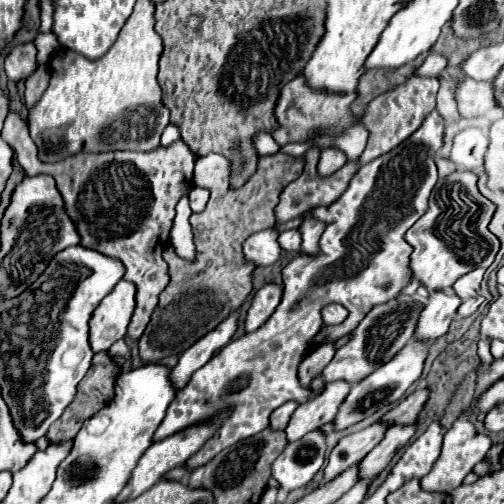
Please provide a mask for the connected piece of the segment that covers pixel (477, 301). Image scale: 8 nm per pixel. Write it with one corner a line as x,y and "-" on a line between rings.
476,296
476,298
468,298
468,300
464,300
464,304
458,308
458,316
462,316
462,318
472,316
472,314
478,310
478,306
480,306
482,302
484,302
482,296

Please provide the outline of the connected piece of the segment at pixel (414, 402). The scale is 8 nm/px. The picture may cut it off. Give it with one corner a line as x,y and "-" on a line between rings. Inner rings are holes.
416,388
408,398
404,398
398,406
394,406
392,410
388,410
380,420
378,424
390,424
390,426
408,426
408,424
414,424
418,412
422,410
424,402
428,398
428,390
424,388

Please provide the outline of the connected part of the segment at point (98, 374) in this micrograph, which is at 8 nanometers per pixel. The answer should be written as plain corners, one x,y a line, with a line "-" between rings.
100,352
94,354
92,358
92,366
88,370
88,376
84,376
84,380
80,382
80,392
76,394
76,400
68,406
68,412
64,412
64,416
52,424
52,428
48,430
48,440
52,444
62,444
72,440
72,436
76,436
76,432
82,428
84,420
88,420
92,414
96,414
100,408
104,408
104,404
108,404
114,396
114,382
120,374
120,366
114,362
114,358
108,352

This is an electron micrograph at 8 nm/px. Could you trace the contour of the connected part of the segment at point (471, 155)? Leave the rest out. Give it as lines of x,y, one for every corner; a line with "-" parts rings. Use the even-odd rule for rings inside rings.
468,128
468,130
462,130
460,134
456,134
450,160
458,168
476,170
476,168
484,166
486,148
488,148
488,134
478,128

